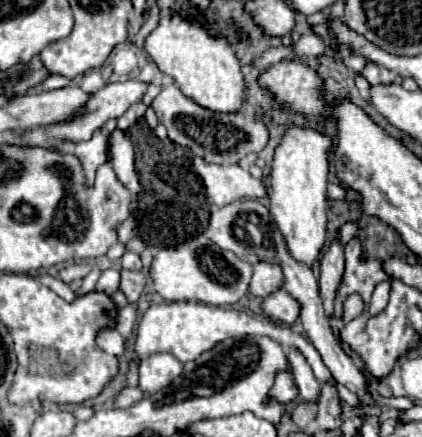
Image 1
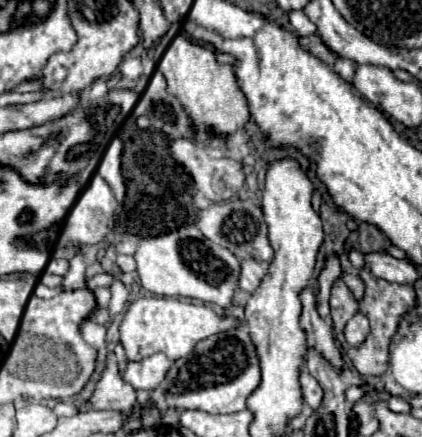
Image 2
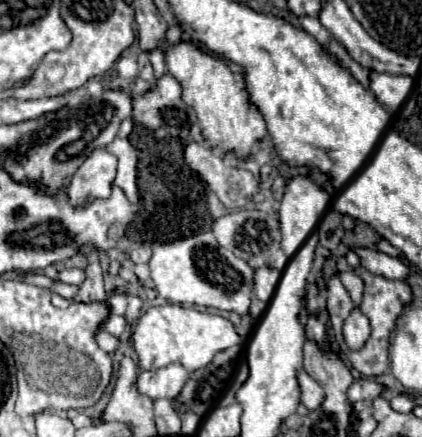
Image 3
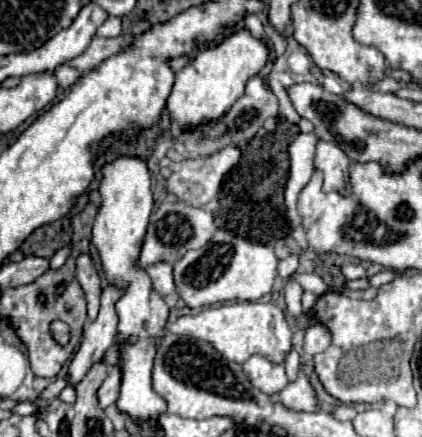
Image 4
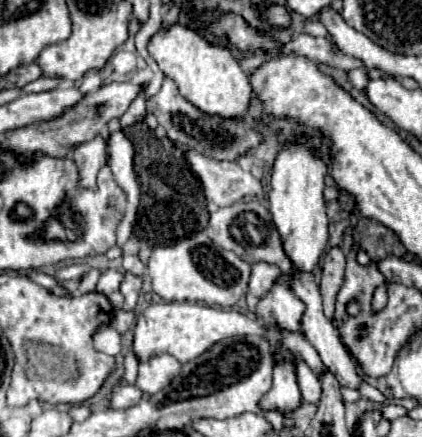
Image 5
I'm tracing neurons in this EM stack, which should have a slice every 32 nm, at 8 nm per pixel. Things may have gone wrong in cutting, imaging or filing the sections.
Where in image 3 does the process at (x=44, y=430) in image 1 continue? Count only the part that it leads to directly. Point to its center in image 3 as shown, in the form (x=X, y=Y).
(x=53, y=432)

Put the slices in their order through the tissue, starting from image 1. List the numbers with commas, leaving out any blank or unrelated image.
1, 5, 4, 2, 3

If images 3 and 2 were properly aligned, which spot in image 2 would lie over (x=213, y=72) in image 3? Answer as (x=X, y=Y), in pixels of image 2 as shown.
(x=197, y=64)

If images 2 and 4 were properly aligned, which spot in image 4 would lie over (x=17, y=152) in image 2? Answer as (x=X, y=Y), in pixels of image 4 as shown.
(x=415, y=147)

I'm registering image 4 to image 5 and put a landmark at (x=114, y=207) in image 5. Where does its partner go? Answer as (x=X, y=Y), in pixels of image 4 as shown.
(x=307, y=207)

